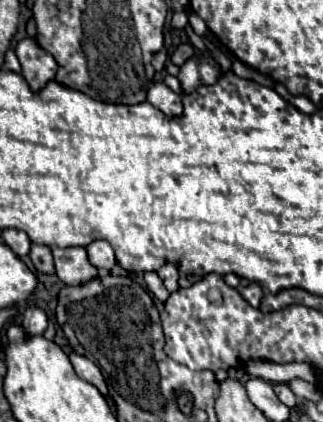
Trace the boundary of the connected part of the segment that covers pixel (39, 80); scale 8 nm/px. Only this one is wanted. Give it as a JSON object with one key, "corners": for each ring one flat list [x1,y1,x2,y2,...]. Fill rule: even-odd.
{"corners":[[24,38,16,46,16,56,22,64,22,76,30,84,32,90,40,90,56,76,58,64,52,54,42,50,42,46,34,38]]}

